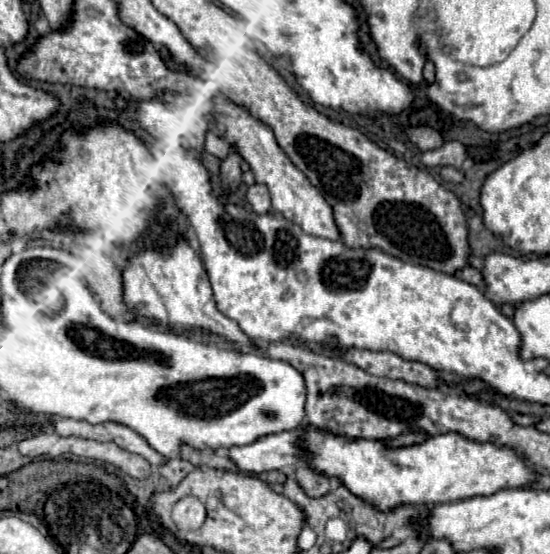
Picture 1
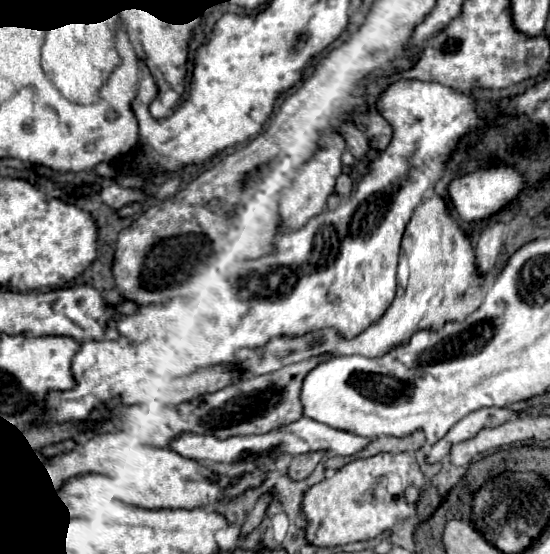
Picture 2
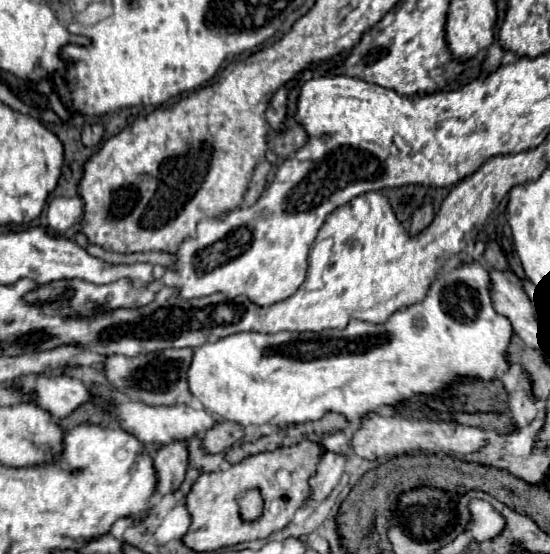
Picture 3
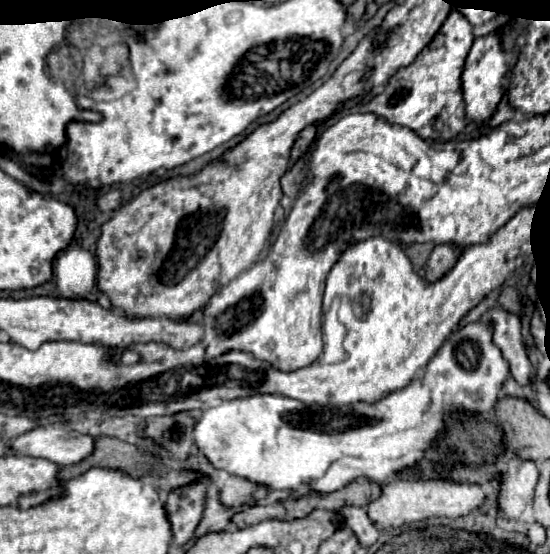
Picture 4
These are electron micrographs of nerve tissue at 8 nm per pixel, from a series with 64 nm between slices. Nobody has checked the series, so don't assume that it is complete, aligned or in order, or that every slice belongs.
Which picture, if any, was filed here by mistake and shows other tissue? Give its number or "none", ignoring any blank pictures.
none

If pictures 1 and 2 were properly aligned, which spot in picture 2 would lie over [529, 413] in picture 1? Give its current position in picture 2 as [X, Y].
[66, 444]

